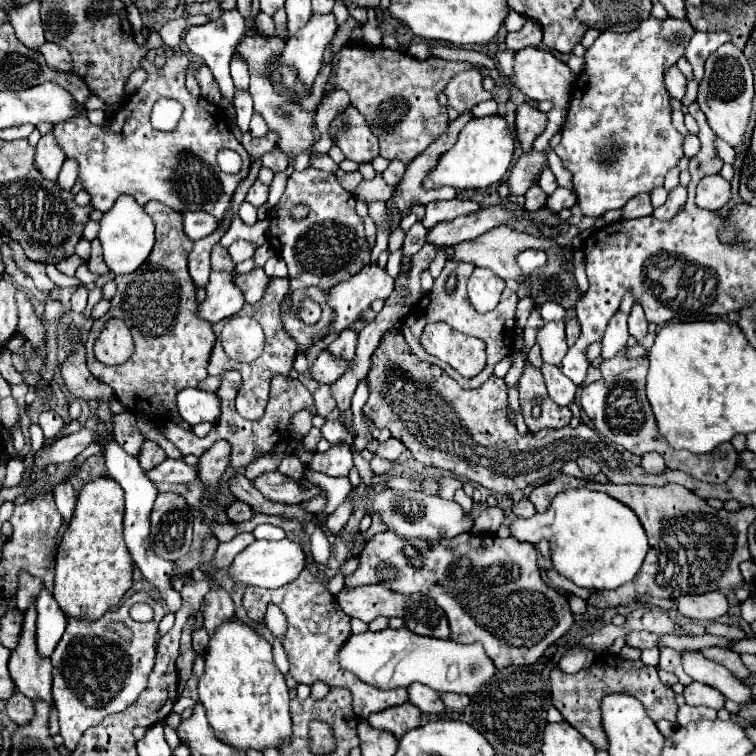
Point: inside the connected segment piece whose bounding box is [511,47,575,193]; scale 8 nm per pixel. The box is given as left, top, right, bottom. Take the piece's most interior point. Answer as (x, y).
(539, 76)

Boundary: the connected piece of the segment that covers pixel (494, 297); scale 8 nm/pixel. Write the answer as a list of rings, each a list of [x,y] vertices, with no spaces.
[[[477,267],[473,271],[473,275],[469,277],[469,283],[467,283],[471,305],[479,313],[493,311],[499,305],[503,289],[505,289],[503,279],[499,279],[497,275],[491,275],[491,271],[481,269],[481,267]]]

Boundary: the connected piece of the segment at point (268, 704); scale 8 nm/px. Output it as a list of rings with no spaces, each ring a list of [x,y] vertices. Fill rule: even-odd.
[[[239,619],[221,623],[205,649],[205,671],[199,679],[199,703],[207,709],[215,735],[239,749],[277,747],[291,735],[289,689],[273,663],[271,643]]]

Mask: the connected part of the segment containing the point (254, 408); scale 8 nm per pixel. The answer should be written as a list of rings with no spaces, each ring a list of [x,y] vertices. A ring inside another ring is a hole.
[[[271,279],[265,297],[259,303],[255,303],[255,305],[245,303],[243,309],[239,311],[239,315],[249,315],[249,317],[257,319],[261,323],[261,327],[263,327],[263,333],[265,333],[265,349],[251,363],[237,363],[237,361],[233,361],[233,359],[229,359],[225,355],[225,351],[221,347],[221,341],[219,341],[219,333],[223,329],[225,321],[213,323],[213,331],[217,335],[217,341],[215,341],[215,347],[211,351],[211,359],[209,359],[209,375],[223,375],[229,369],[235,369],[235,371],[241,373],[243,385],[241,385],[241,391],[237,395],[237,411],[239,411],[241,417],[251,419],[251,421],[263,417],[263,411],[265,411],[265,405],[267,405],[267,399],[269,399],[269,381],[271,381],[271,377],[275,377],[275,375],[289,375],[289,371],[293,369],[295,355],[297,355],[297,345],[291,339],[291,335],[283,329],[281,311],[279,311],[279,303],[287,295],[287,291],[289,291],[289,279]]]

